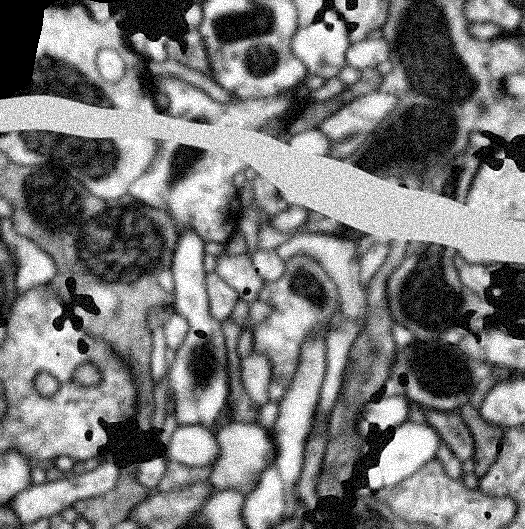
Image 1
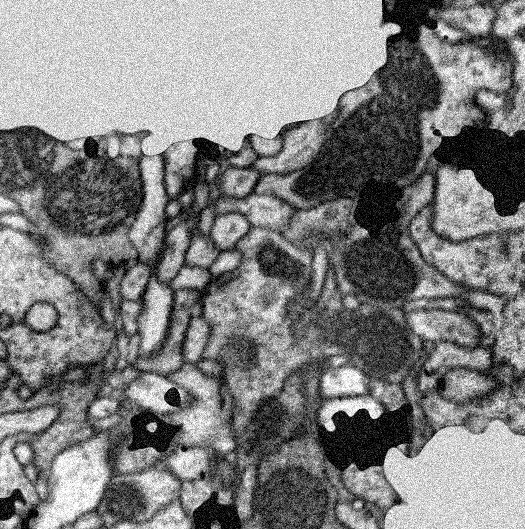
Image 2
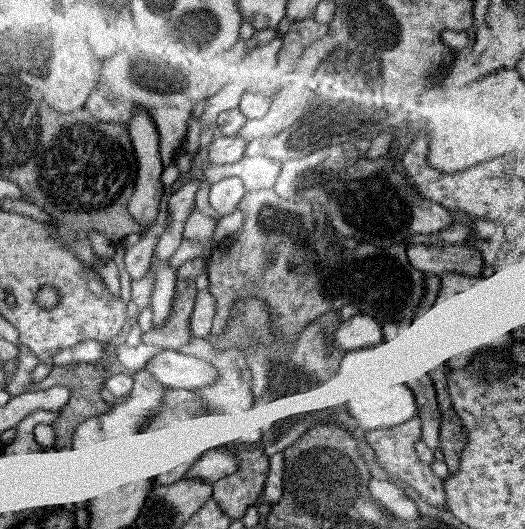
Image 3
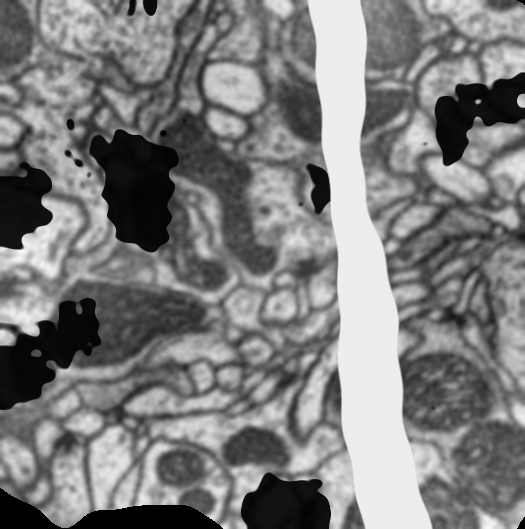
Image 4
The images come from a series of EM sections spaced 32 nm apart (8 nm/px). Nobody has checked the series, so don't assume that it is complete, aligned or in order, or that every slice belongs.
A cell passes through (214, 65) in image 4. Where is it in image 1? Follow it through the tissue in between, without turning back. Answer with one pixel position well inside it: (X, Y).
(391, 458)

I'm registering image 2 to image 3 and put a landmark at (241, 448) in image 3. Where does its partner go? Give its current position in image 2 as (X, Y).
(213, 455)

